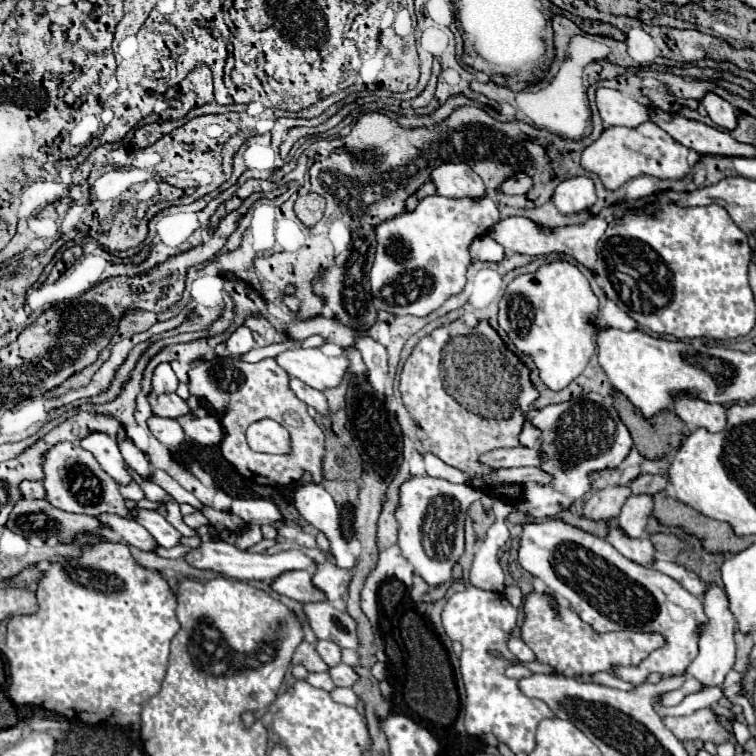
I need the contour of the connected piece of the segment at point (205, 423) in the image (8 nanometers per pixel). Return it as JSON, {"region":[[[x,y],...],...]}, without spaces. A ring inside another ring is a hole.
{"region":[[[186,414],[184,418],[178,418],[178,422],[182,424],[184,432],[202,446],[218,446],[222,436],[224,436],[222,424],[216,416],[192,418],[190,414]]]}

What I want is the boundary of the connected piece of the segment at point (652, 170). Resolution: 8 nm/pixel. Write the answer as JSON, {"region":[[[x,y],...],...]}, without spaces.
{"region":[[[646,122],[644,126],[640,126],[640,130],[628,130],[624,126],[606,128],[602,136],[582,152],[582,168],[586,172],[594,172],[602,180],[604,188],[612,192],[628,180],[644,174],[660,180],[682,180],[690,174],[686,156],[686,146],[676,142],[668,132],[664,132],[654,122]]]}

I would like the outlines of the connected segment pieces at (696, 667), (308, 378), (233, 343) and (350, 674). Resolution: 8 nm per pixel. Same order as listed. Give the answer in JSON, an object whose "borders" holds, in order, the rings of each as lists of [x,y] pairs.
{"borders":[[[[708,586],[704,594],[704,612],[708,616],[708,626],[704,628],[704,634],[700,638],[700,652],[696,660],[688,666],[688,674],[694,676],[702,688],[712,688],[712,686],[722,686],[726,674],[734,666],[734,628],[736,620],[732,618],[732,612],[728,610],[728,598],[724,598],[724,590],[718,586]]],[[[290,348],[276,356],[276,362],[290,376],[316,390],[340,386],[350,366],[350,360],[344,354],[326,356],[320,348]]],[[[246,326],[238,328],[238,330],[228,338],[228,352],[234,354],[234,356],[242,356],[242,354],[250,352],[254,346],[256,346],[256,342],[254,342],[254,338],[252,338],[252,332],[250,332]]],[[[340,664],[336,668],[330,668],[328,674],[332,676],[334,684],[336,686],[342,686],[342,688],[352,688],[360,680],[360,676],[350,666],[346,666],[346,664]]]]}

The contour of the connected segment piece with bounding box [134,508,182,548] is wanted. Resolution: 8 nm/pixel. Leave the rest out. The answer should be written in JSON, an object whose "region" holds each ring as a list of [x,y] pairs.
{"region":[[[136,508],[136,520],[156,538],[162,548],[174,548],[180,544],[182,534],[156,510],[140,510]]]}

